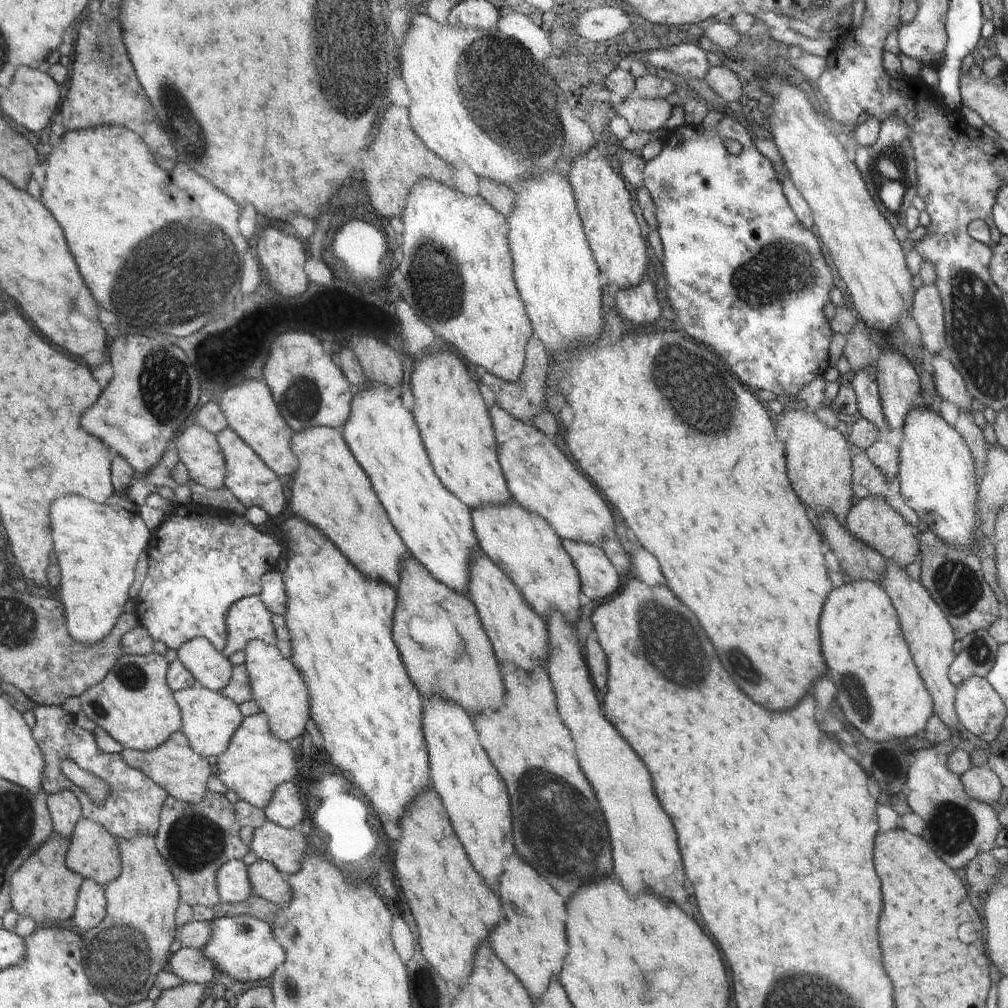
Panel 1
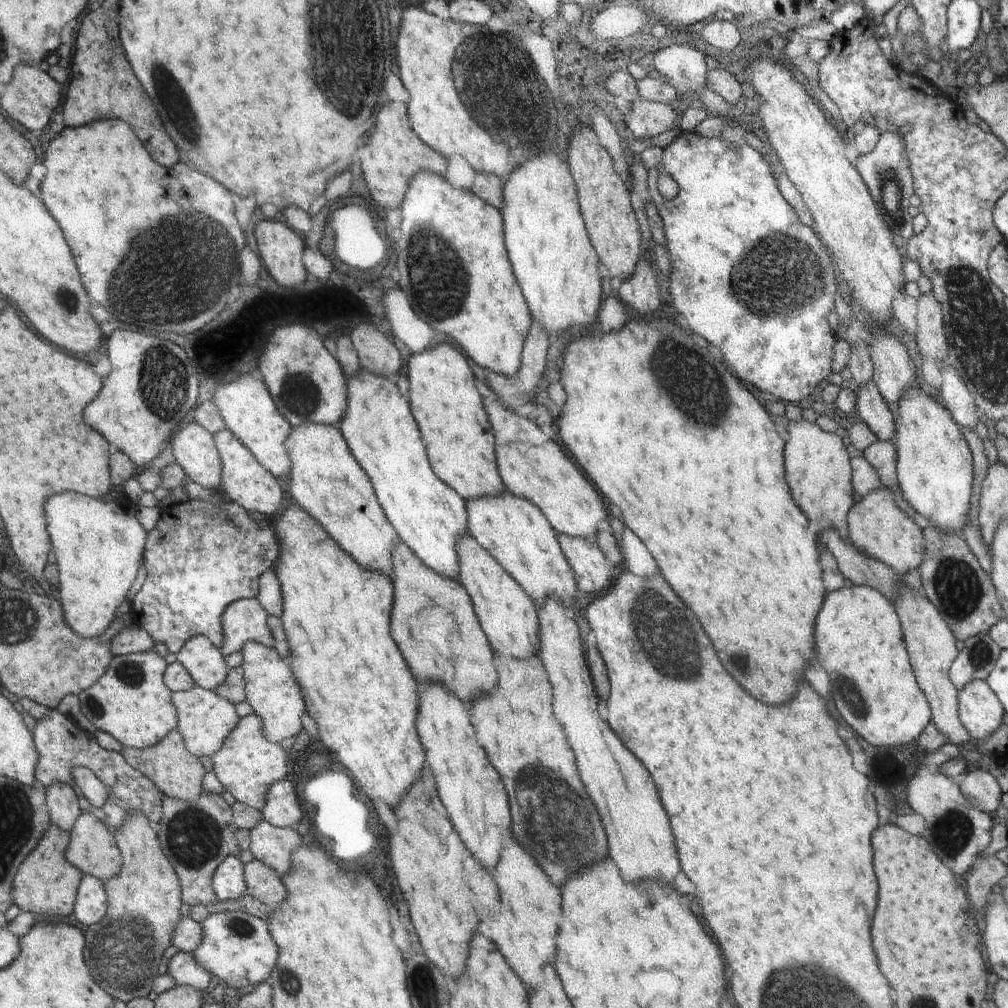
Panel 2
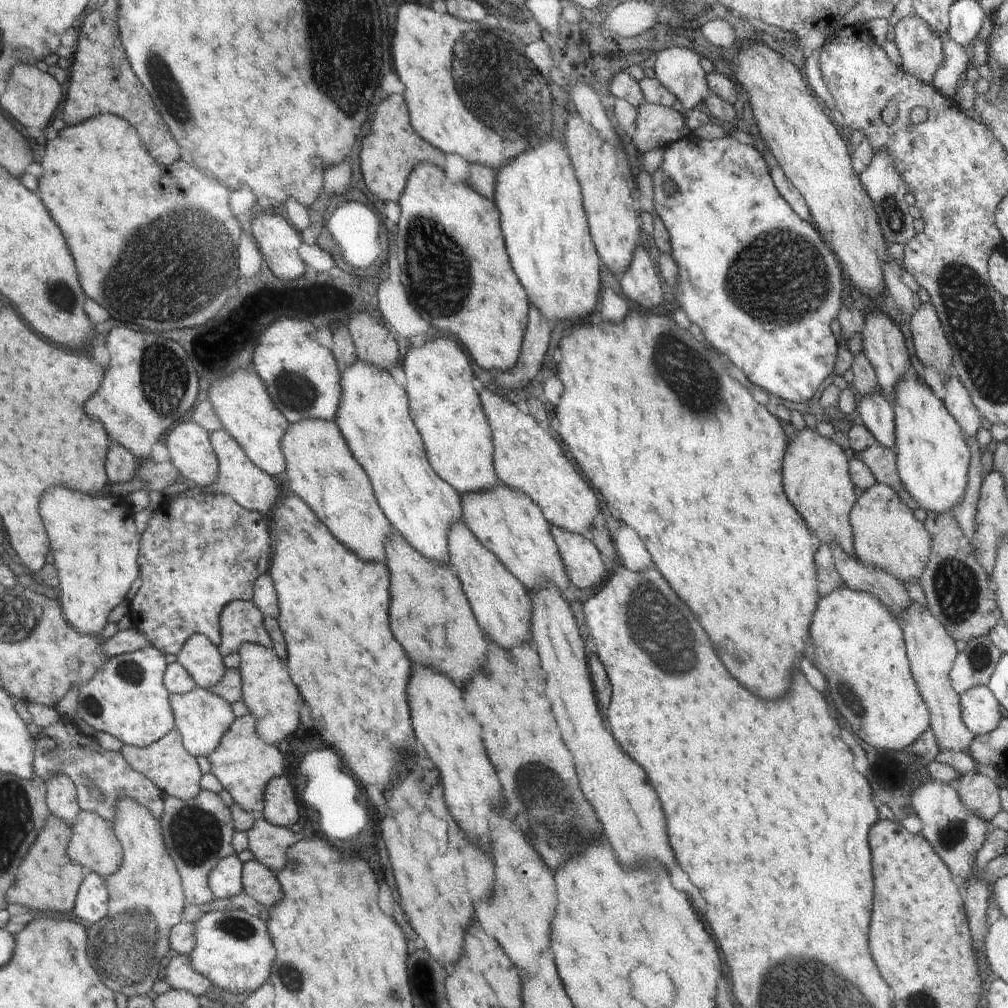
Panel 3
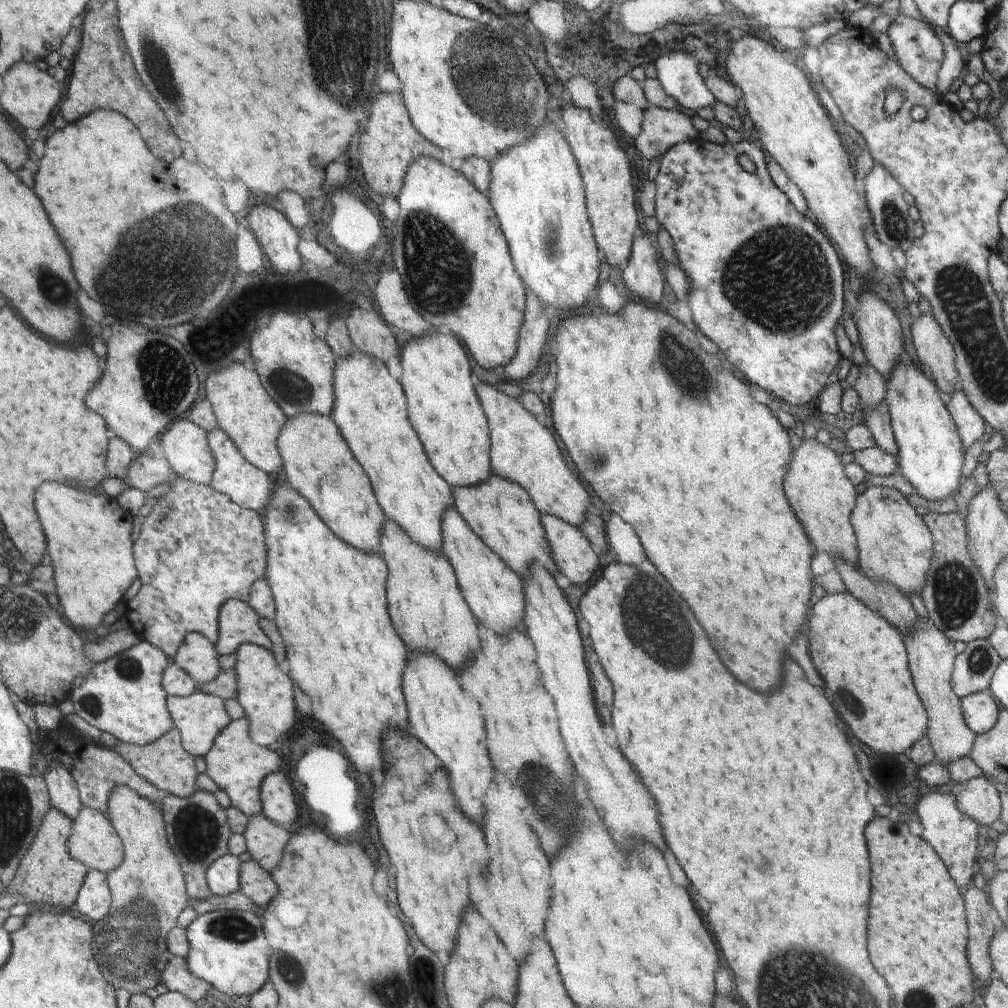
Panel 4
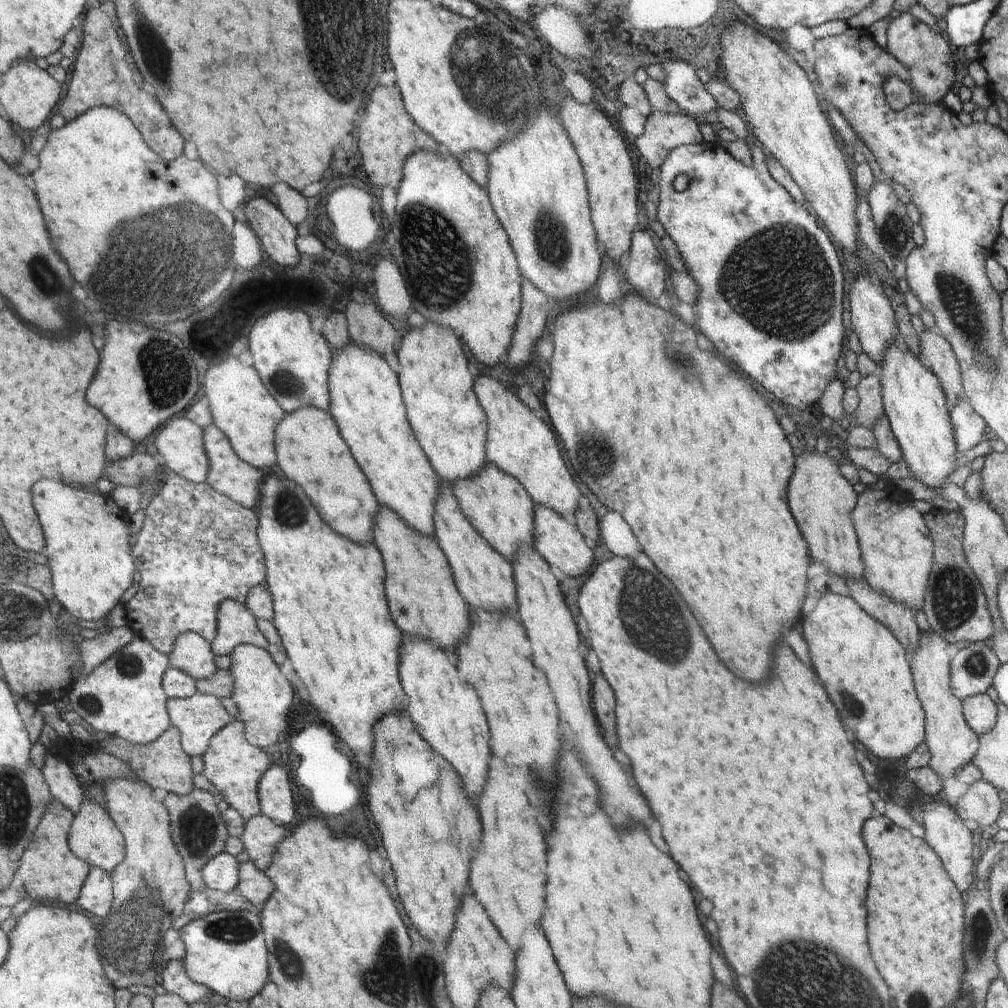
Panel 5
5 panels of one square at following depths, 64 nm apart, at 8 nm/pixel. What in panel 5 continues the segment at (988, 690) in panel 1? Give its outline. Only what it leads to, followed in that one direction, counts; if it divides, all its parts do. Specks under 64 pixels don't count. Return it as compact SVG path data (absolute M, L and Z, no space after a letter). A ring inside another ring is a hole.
M988 694L971 696L963 701L965 720L969 727L980 736L990 732L996 726L996 704L988 698Z

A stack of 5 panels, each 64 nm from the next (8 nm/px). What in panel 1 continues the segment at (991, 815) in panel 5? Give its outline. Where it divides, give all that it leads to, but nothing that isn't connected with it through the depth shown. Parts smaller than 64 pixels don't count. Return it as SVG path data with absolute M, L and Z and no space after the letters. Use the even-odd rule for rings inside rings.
M973 766L962 774L966 793L985 803L996 803L1001 798L1003 787L998 776L987 766Z

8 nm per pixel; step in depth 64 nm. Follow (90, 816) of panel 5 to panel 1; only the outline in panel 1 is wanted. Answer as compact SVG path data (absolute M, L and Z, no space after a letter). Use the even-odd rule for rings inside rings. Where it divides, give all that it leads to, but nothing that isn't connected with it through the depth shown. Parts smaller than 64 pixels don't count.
M84 817L78 824L72 842L73 848L68 856L69 868L82 875L86 880L98 880L99 884L108 886L122 876L122 842L114 837L102 824Z

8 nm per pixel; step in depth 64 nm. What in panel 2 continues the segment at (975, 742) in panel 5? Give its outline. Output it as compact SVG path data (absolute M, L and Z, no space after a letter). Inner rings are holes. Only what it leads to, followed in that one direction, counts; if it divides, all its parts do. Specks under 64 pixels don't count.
M905 583L902 592L894 598L894 604L897 605L896 611L900 617L910 664L914 668L914 676L917 676L922 692L926 692L926 698L933 711L934 726L940 730L940 734L946 736L945 744L959 747L966 742L972 742L969 730L958 720L958 710L956 710L958 690L948 678L948 670L951 670L950 664L956 662L954 658L958 654L956 640L952 636L949 624L946 624L938 608L926 598L924 592L919 593Z

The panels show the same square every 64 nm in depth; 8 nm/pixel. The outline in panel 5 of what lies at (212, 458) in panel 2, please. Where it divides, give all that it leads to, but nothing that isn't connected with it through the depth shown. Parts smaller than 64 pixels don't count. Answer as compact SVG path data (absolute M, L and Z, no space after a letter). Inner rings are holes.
M179 415L174 417L170 424L166 424L155 440L158 455L166 464L166 470L168 472L173 471L196 483L208 481L212 462L210 462L210 456L208 456L208 450L206 450L205 434L205 428L202 428L202 425L194 422L188 416L180 418Z

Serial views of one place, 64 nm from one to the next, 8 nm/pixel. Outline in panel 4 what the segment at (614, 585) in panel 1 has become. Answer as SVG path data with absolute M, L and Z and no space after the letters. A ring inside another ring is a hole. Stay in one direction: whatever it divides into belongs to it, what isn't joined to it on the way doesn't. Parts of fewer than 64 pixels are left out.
M541 514L541 521L556 568L571 584L588 582L599 568L599 555L585 533L550 514Z

